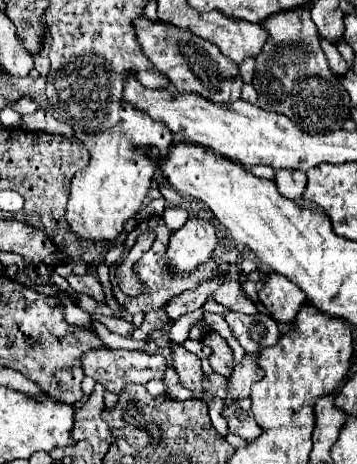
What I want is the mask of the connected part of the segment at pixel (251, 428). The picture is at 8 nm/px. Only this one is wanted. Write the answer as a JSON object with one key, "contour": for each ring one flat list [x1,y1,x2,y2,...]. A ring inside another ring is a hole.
{"contour":[[233,404,229,408,223,410,223,416,229,424,229,432,233,432,235,436,241,436,245,440,253,440,257,438,263,428,253,420,253,416,249,416,249,410,243,410,243,408,235,408]]}

